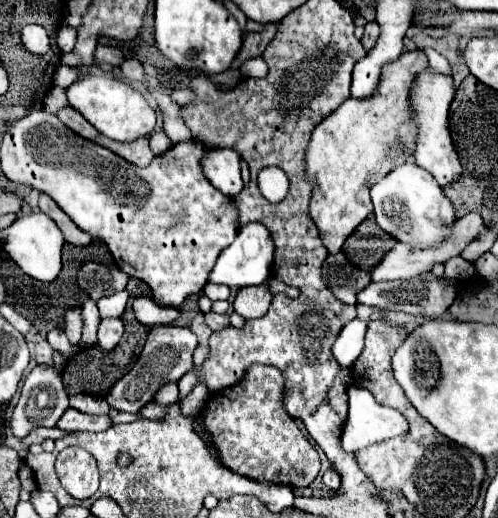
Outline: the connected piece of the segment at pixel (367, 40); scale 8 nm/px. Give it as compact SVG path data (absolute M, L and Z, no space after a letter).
M369 22L367 26L365 26L365 34L363 34L363 38L361 38L361 42L363 42L363 46L365 46L365 50L369 52L371 48L375 48L375 42L377 42L377 38L379 38L379 24L377 22Z

